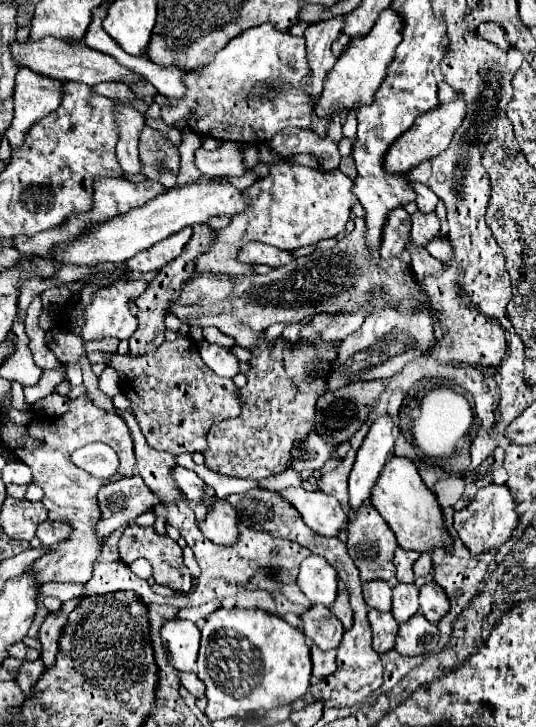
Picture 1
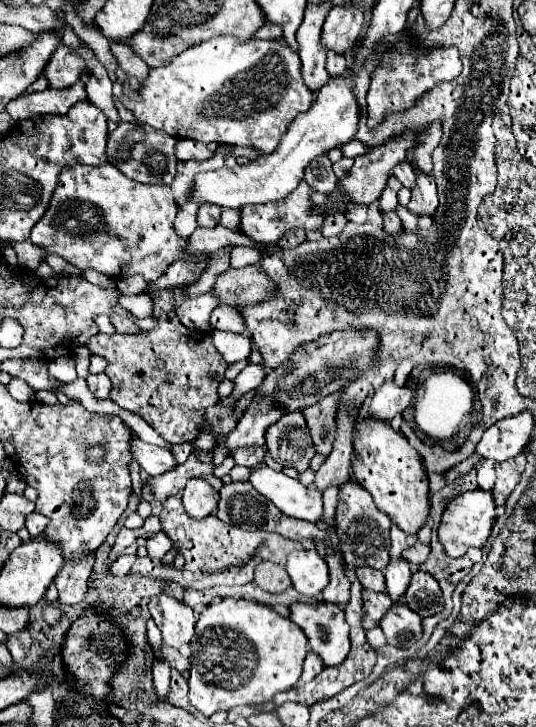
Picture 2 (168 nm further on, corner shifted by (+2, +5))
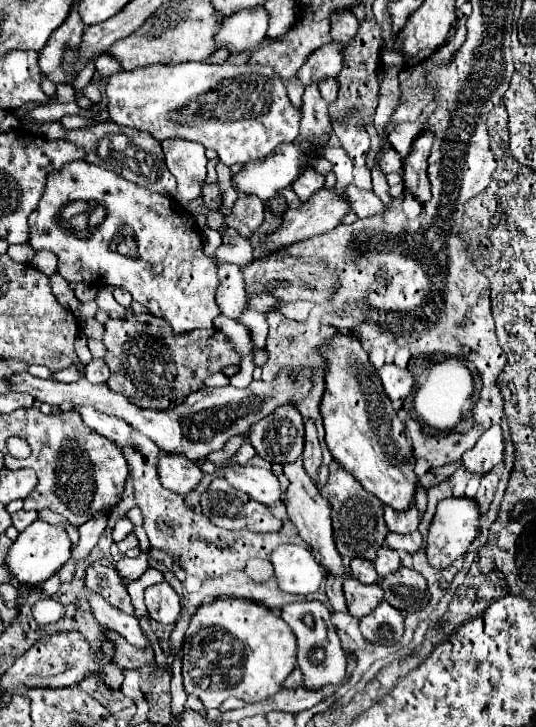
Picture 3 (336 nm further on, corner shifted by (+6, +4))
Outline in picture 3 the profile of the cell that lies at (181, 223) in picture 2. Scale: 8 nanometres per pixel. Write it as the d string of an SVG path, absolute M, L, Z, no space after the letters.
M181 138L163 140L161 146L165 152L165 164L177 181L175 200L187 208L187 204L201 194L207 178L205 148Z

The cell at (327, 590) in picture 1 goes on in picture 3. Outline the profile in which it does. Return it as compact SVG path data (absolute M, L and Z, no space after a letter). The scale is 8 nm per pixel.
M281 544L271 552L271 564L279 588L287 594L311 594L325 578L315 556L299 544Z

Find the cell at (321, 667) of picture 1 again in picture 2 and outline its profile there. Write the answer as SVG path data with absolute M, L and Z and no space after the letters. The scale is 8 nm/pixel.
M313 651L307 653L307 659L305 659L305 665L303 665L303 675L301 675L301 681L309 681L313 679L315 675L319 675L323 671L323 661L319 655L315 655Z

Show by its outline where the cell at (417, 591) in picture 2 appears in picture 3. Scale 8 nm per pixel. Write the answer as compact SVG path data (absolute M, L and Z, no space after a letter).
M405 566L385 576L381 588L385 592L385 600L401 614L407 614L411 610L421 610L429 602L425 578L419 572L413 572L411 568Z

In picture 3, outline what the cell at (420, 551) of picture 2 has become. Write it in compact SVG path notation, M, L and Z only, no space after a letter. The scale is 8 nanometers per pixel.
M419 530L411 532L411 534L395 534L395 532L389 532L387 538L385 538L385 544L393 550L403 550L403 552L417 552L421 548L421 534Z

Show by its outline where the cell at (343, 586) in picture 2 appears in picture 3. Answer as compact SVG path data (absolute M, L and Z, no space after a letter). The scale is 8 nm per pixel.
M297 458L295 462L283 462L283 474L289 478L289 488L285 490L285 506L287 506L287 516L293 522L293 526L297 528L299 536L317 552L323 568L329 574L343 574L343 564L341 564L341 556L335 548L333 542L333 528L331 528L331 508L329 502L325 498L321 498L317 486L309 480L309 474L303 468L301 458Z

